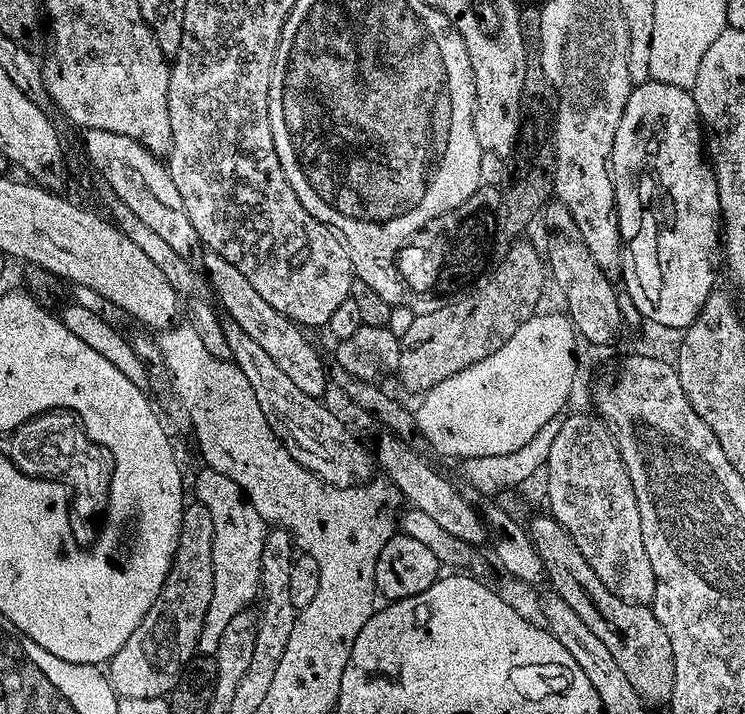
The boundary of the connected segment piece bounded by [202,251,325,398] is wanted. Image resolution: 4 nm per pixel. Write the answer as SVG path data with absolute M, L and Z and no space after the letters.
M205 251L202 256L203 262L204 272L208 275L217 298L220 299L219 307L221 309L224 307L232 315L231 323L250 334L251 338L254 338L254 341L274 358L275 365L301 390L317 398L323 397L324 364L320 361L315 346L304 337L305 329L287 316L283 316L278 310L274 310L274 306L270 306L270 302L266 302L266 298L262 298L262 294L258 294L254 286L250 286L246 274L242 274L238 266L226 262L226 258L222 258L216 252Z

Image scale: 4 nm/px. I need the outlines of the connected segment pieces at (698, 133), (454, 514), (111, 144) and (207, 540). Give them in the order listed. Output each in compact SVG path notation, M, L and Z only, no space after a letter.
M649 79L644 84L637 84L632 89L630 98L626 102L626 110L622 110L622 122L618 122L618 134L614 134L614 146L610 161L612 185L616 195L616 217L620 227L620 271L624 276L624 288L632 299L632 304L641 312L645 320L653 320L678 328L689 328L698 318L706 298L710 298L712 289L718 284L718 269L722 264L722 221L720 219L720 199L718 198L718 182L712 171L709 157L706 155L706 136L702 131L698 106L694 102L691 91L678 86L666 86L666 82Z
M387 430L381 431L374 447L374 460L383 475L396 487L401 497L411 507L424 511L428 517L434 518L446 534L454 534L454 538L462 538L470 545L476 546L481 542L486 524L481 513L468 505L468 500L458 492L454 485L440 472L435 472L414 449L408 445L407 439L401 438Z
M90 128L85 129L82 136L84 152L96 168L95 173L109 182L129 209L176 251L176 254L189 260L199 259L202 254L200 239L189 215L186 214L182 196L170 178L165 163L134 139L114 131Z
M199 502L185 503L182 514L182 534L178 536L178 550L174 562L170 566L170 574L150 610L146 610L146 618L138 622L138 630L126 638L122 650L107 661L106 675L112 683L117 697L126 698L160 698L167 697L178 678L184 673L184 667L197 655L200 646L200 635L206 618L206 610L210 606L210 598L214 594L214 521L210 518L210 510Z

